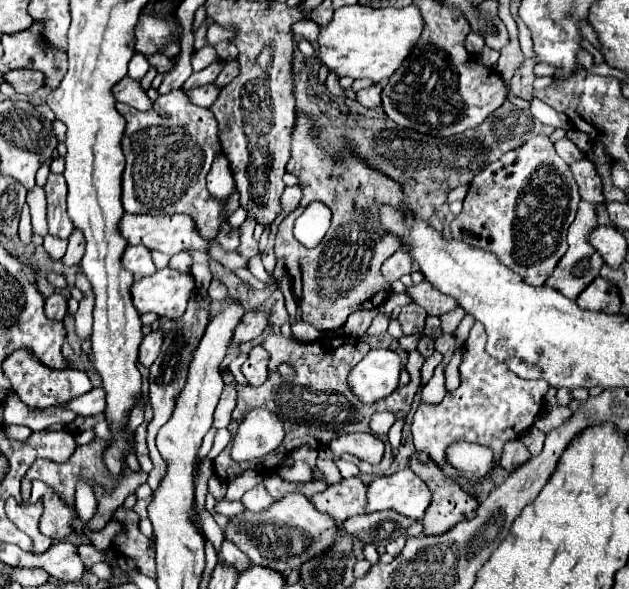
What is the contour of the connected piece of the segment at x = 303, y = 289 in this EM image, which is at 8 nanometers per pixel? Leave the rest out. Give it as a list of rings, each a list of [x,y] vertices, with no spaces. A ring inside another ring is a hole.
[[[306,112],[296,116],[292,130],[292,154],[286,170],[300,180],[302,200],[278,226],[274,254],[284,258],[284,266],[292,278],[292,292],[302,308],[302,320],[318,330],[334,330],[344,326],[346,318],[360,308],[378,308],[390,292],[380,266],[388,260],[402,242],[396,234],[384,230],[376,218],[378,206],[406,210],[406,192],[402,186],[380,170],[374,170],[354,152],[344,156],[328,154],[314,128],[312,116]],[[320,200],[332,210],[332,226],[316,248],[302,246],[294,234],[294,220],[312,202]],[[368,300],[368,306],[362,306]]]

